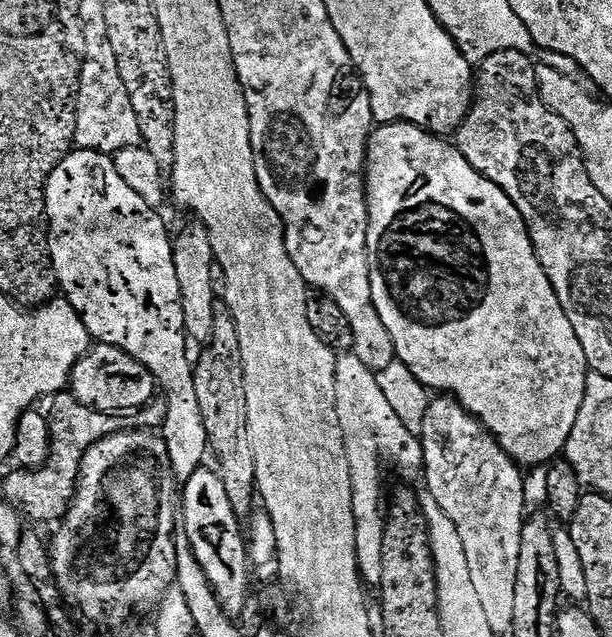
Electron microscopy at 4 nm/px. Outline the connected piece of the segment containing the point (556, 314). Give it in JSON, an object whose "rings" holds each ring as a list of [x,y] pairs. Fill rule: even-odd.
{"rings":[[[396,121],[390,125],[378,124],[374,128],[373,133],[369,137],[369,155],[367,158],[367,196],[369,199],[369,239],[375,243],[375,257],[381,260],[381,273],[385,276],[385,285],[389,288],[389,293],[381,287],[374,288],[373,302],[377,308],[379,319],[383,319],[383,327],[387,327],[387,335],[391,335],[393,346],[397,352],[397,360],[402,361],[407,367],[411,367],[411,375],[415,375],[415,379],[419,379],[419,383],[423,383],[425,388],[430,391],[442,389],[445,393],[454,393],[456,400],[471,416],[477,418],[486,429],[492,433],[494,439],[503,447],[503,451],[507,451],[507,455],[513,461],[522,467],[528,465],[548,466],[551,461],[560,458],[565,452],[565,445],[569,441],[571,435],[571,427],[575,427],[575,419],[579,419],[579,407],[583,407],[583,395],[587,387],[587,379],[591,372],[587,359],[583,355],[583,343],[579,343],[579,335],[575,335],[575,327],[571,327],[571,319],[567,319],[567,311],[563,311],[563,307],[559,303],[559,299],[555,295],[555,291],[551,287],[551,279],[547,279],[547,275],[543,271],[543,267],[537,258],[537,252],[533,246],[533,240],[529,237],[529,228],[525,226],[523,215],[519,215],[519,211],[515,207],[515,203],[506,193],[495,183],[491,183],[491,179],[487,179],[483,175],[479,175],[479,171],[475,171],[475,167],[471,167],[471,163],[467,163],[464,155],[457,150],[456,144],[447,142],[436,133],[429,133],[425,129],[420,129],[417,125],[409,125],[405,121]]]}

